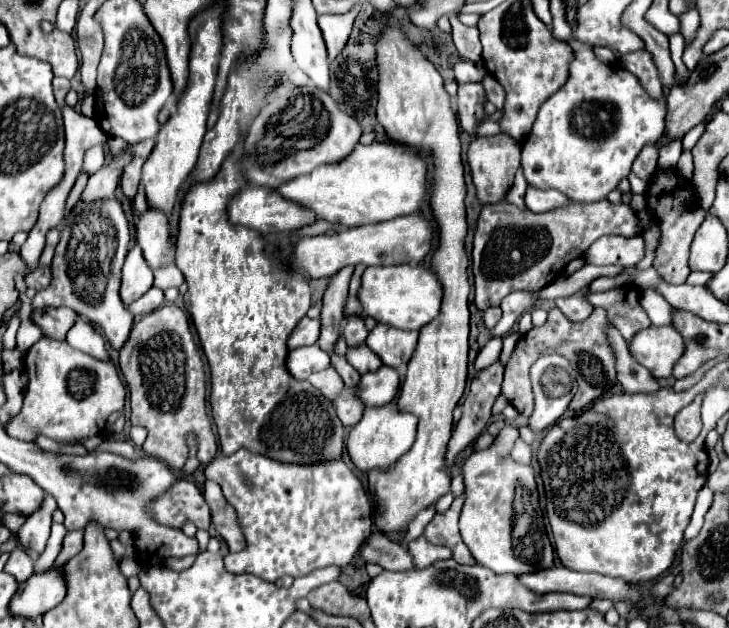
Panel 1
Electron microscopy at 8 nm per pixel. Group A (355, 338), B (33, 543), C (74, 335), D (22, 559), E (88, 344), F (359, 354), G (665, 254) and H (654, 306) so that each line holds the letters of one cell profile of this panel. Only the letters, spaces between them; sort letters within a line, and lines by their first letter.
A
B
C E
D
F
G
H

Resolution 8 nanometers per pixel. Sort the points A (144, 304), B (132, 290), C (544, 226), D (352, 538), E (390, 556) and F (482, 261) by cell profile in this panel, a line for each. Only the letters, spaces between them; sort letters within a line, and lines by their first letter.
A
B
C F
D
E

